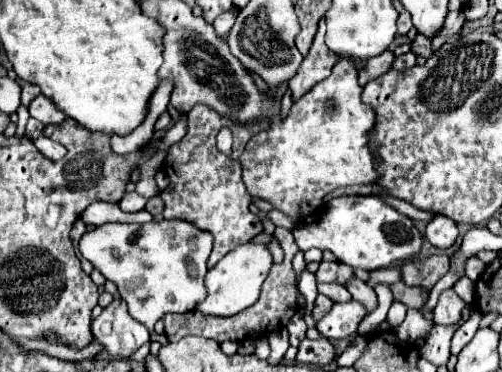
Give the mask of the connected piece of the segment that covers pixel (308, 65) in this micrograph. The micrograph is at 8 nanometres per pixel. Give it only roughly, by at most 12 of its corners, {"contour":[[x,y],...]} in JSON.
{"contour":[[321,19],[307,57],[289,83],[293,99],[329,77],[339,55],[325,45]]}

